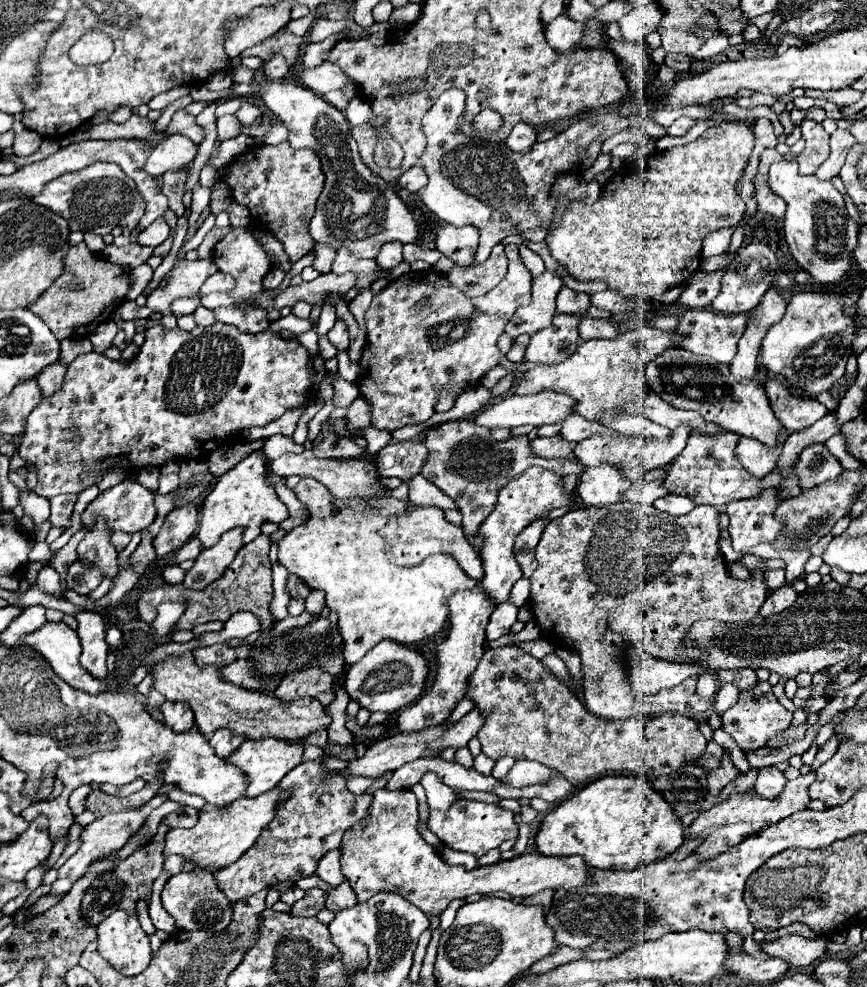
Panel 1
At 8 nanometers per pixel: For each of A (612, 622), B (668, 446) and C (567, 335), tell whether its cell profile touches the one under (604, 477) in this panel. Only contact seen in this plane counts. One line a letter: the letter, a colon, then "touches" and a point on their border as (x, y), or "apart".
A: touches (603, 505)
B: touches (612, 466)
C: apart

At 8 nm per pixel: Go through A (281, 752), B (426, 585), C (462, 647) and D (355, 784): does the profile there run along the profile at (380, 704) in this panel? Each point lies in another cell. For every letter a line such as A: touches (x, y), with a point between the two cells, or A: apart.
A: apart
B: touches (377, 643)
C: touches (411, 703)
D: apart

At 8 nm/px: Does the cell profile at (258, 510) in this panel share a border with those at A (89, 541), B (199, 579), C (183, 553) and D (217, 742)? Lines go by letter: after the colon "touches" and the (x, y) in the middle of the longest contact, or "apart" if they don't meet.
A: apart
B: touches (227, 531)
C: touches (199, 541)
D: apart

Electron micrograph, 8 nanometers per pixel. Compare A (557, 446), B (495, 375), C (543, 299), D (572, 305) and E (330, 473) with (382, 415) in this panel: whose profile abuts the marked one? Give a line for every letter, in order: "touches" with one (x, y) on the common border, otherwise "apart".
A: apart
B: touches (487, 372)
C: touches (522, 306)
D: apart
E: apart

